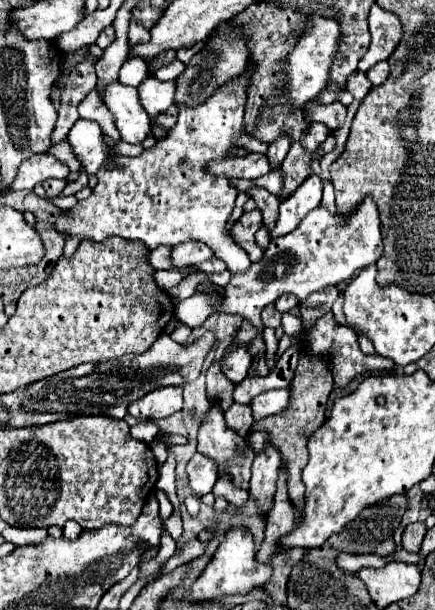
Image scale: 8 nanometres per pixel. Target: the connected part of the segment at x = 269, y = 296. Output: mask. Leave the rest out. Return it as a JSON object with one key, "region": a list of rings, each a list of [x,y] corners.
{"region":[[[364,196],[364,202],[352,210],[352,214],[330,212],[324,206],[308,212],[302,222],[284,238],[274,238],[264,250],[264,258],[244,274],[234,274],[224,288],[224,312],[238,314],[252,322],[258,336],[248,345],[253,357],[264,357],[266,346],[263,340],[261,312],[264,306],[274,304],[282,294],[294,294],[300,302],[326,286],[348,282],[364,266],[378,262],[382,256],[382,234],[378,208],[372,196]]]}

